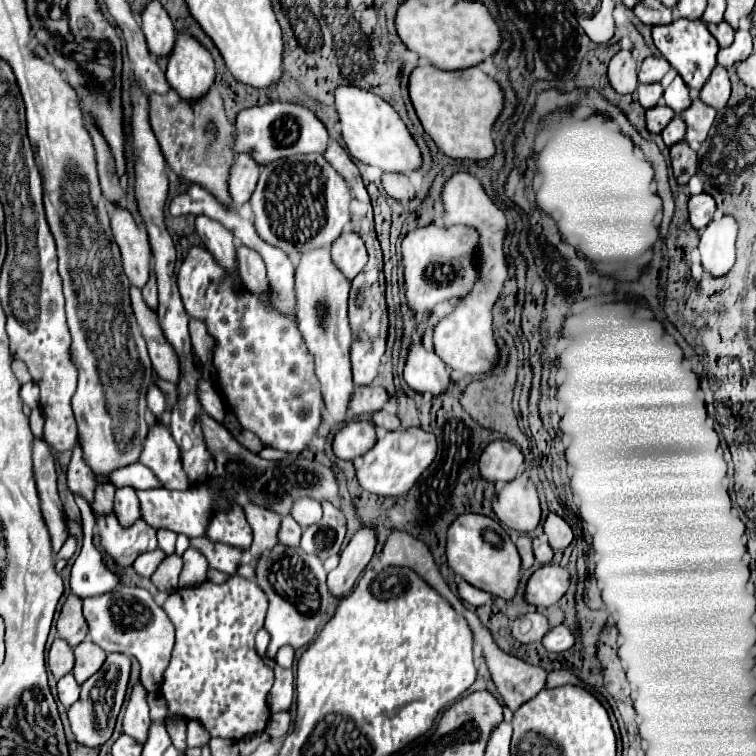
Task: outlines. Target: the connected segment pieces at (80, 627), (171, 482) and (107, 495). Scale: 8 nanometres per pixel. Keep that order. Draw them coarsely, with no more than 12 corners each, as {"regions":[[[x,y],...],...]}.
{"regions":[[[68,596],[60,618],[58,634],[72,648],[86,634],[82,600]],[[154,422],[140,462],[168,490],[192,488],[178,444]],[[100,484],[90,504],[94,516],[112,512],[114,486]]]}

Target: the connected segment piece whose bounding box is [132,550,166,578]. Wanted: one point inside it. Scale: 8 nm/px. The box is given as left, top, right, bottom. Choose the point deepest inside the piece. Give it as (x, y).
(146, 563)

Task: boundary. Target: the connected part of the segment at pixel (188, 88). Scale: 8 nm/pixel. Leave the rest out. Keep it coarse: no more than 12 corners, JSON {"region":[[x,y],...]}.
{"region":[[178,34],[166,78],[184,100],[214,84],[214,58]]}

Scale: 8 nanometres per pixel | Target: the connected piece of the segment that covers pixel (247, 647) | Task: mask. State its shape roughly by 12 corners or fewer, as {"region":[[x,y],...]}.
{"region":[[242,576],[164,602],[168,716],[264,732],[268,600]]}

